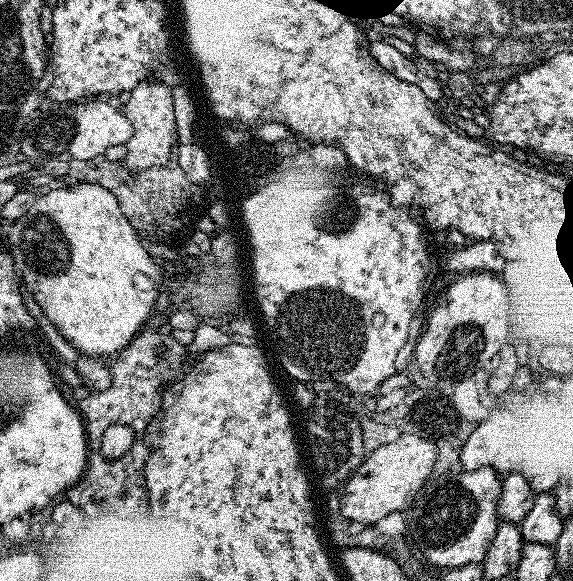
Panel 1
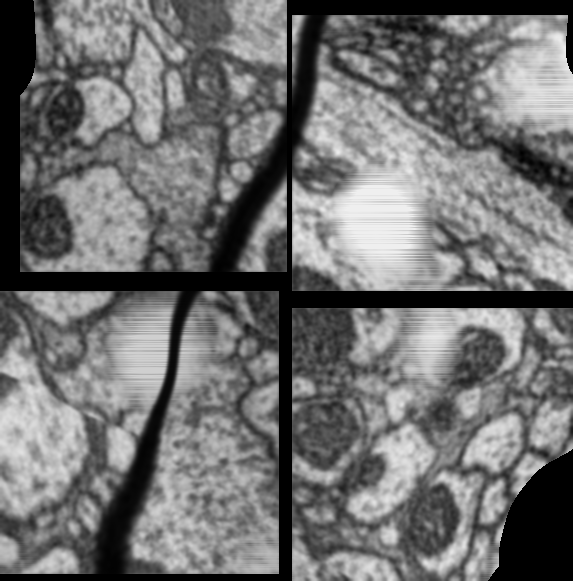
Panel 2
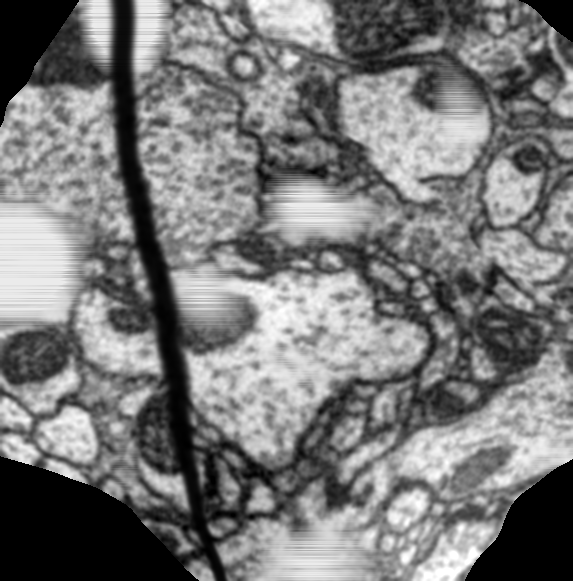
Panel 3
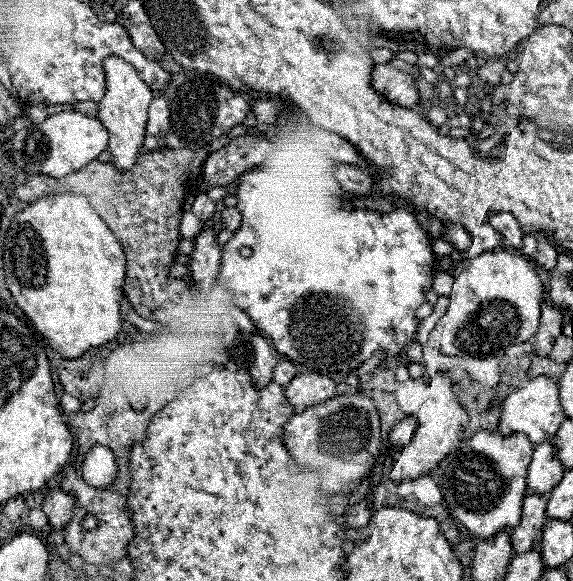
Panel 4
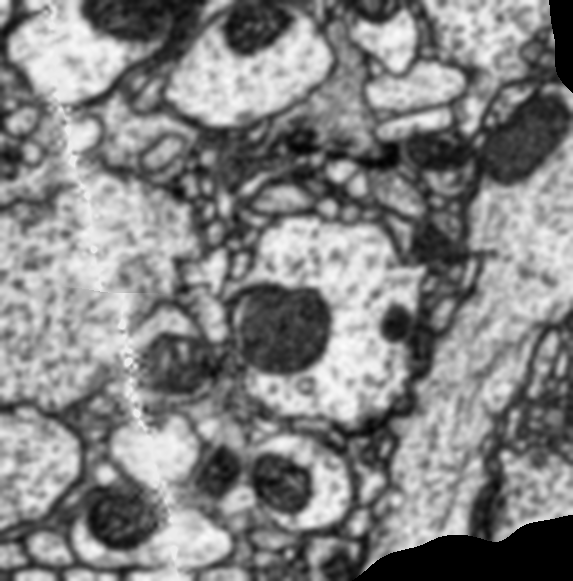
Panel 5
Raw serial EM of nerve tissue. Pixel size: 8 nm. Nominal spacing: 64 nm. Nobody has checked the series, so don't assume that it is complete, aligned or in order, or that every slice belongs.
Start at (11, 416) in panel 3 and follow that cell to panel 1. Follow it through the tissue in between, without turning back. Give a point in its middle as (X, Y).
(518, 498)

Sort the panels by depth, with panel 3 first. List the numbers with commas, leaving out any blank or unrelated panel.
3, 4, 2, 5, 1

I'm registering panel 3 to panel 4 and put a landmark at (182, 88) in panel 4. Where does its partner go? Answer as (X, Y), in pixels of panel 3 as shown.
(532, 331)

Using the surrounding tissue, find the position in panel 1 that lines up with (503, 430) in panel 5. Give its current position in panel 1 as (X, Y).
(461, 130)

